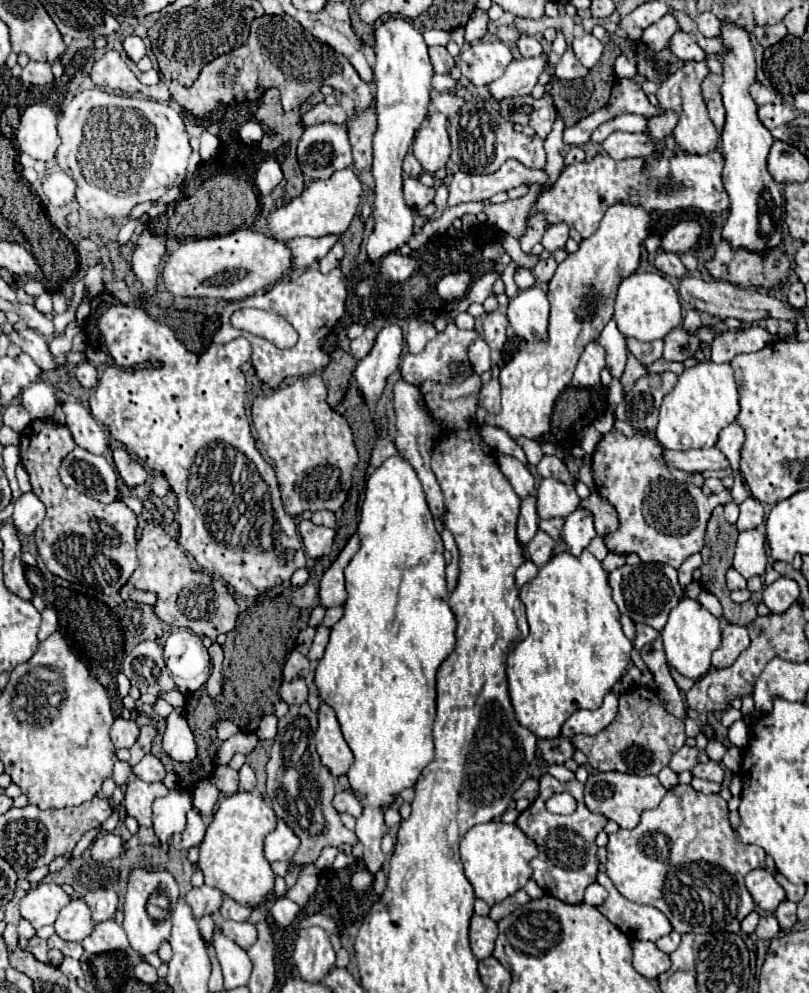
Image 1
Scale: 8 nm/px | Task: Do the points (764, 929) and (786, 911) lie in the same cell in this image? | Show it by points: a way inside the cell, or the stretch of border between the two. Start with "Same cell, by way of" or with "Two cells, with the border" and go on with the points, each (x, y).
Two cells, with the border (774, 913), (775, 918), (777, 918), (777, 920), (779, 921), (779, 926), (782, 928), (782, 931)

